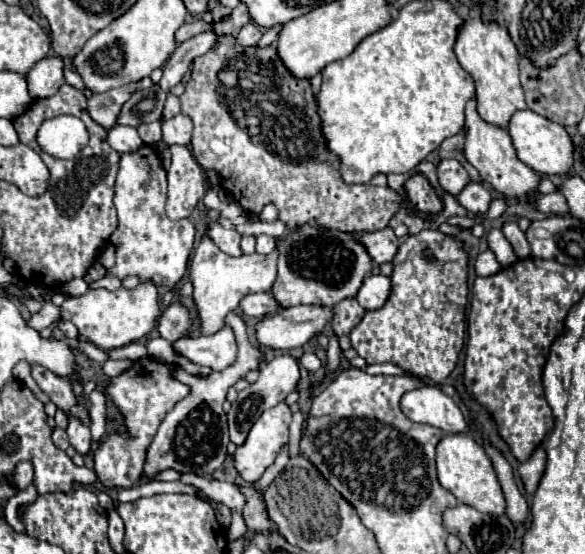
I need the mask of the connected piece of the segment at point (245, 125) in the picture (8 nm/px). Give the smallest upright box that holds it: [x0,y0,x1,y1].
[180,36,402,234]

